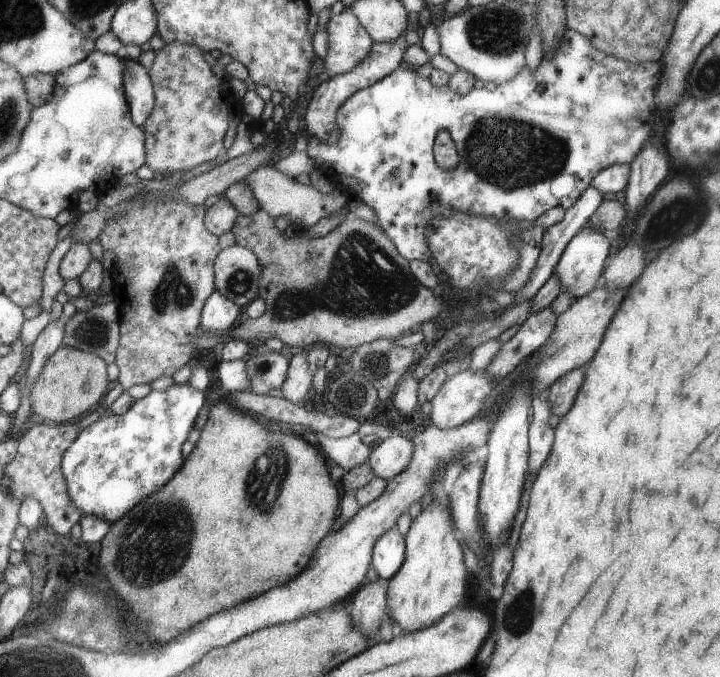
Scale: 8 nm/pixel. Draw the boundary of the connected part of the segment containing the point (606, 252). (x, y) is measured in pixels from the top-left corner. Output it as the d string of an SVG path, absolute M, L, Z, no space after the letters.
M584 226L570 240L560 261L556 264L556 274L562 280L562 291L568 291L576 299L593 292L599 283L600 276L607 266L610 255L611 240L608 234L594 226Z

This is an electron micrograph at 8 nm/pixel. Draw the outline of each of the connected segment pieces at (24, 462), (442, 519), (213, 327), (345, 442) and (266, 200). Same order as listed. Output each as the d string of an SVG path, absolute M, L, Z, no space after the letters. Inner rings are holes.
M80 421L68 424L34 424L30 430L24 431L19 439L18 458L6 468L7 483L18 500L33 498L40 502L43 513L46 514L48 526L56 534L68 534L72 527L81 521L82 512L76 508L70 498L66 480L62 474L62 458L72 442L80 434Z
M437 499L422 508L406 535L405 560L390 579L387 596L387 613L394 618L399 633L415 632L438 623L446 612L464 600L468 572L464 566L463 533L457 530L453 508Z
M215 287L214 292L210 294L210 298L204 304L200 323L206 328L206 332L210 332L210 334L218 332L220 334L220 332L228 330L241 313L242 310L234 302L222 296L218 292L218 288Z
M358 433L347 438L326 438L324 434L315 434L313 438L322 448L323 455L346 471L368 461L372 452L368 440L360 438Z
M261 166L245 178L246 184L252 188L254 197L261 209L268 212L275 220L278 216L290 216L290 222L295 230L313 227L326 216L338 216L342 208L347 208L350 200L347 194L336 187L332 192L322 193L320 190L297 182L294 178L288 178L279 172L274 166Z

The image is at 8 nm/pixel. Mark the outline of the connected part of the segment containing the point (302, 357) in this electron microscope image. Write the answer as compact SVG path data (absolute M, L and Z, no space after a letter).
M302 348L295 353L293 363L290 364L288 379L282 384L284 397L299 407L310 405L306 402L306 398L313 382L313 373L308 366L307 350Z

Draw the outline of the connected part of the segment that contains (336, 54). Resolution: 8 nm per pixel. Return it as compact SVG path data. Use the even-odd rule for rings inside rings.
M344 9L340 14L330 18L326 34L328 34L328 54L326 54L326 58L323 61L324 72L329 78L342 76L346 72L352 72L354 68L360 68L373 52L373 45L375 44L373 38L370 37L365 26L348 9Z

